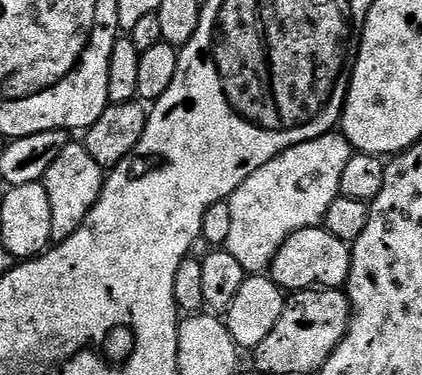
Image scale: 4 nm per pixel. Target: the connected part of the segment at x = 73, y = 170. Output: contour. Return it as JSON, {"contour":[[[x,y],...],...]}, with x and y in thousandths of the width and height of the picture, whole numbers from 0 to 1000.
{"contour":[[[166,381],[147,392],[147,413],[118,435],[118,456],[109,456],[100,491],[109,499],[109,520],[118,520],[118,616],[123,643],[140,648],[166,637],[185,605],[204,584],[204,573],[232,541],[239,509],[246,507],[249,453],[223,435],[213,403],[204,403],[197,381]]]}

